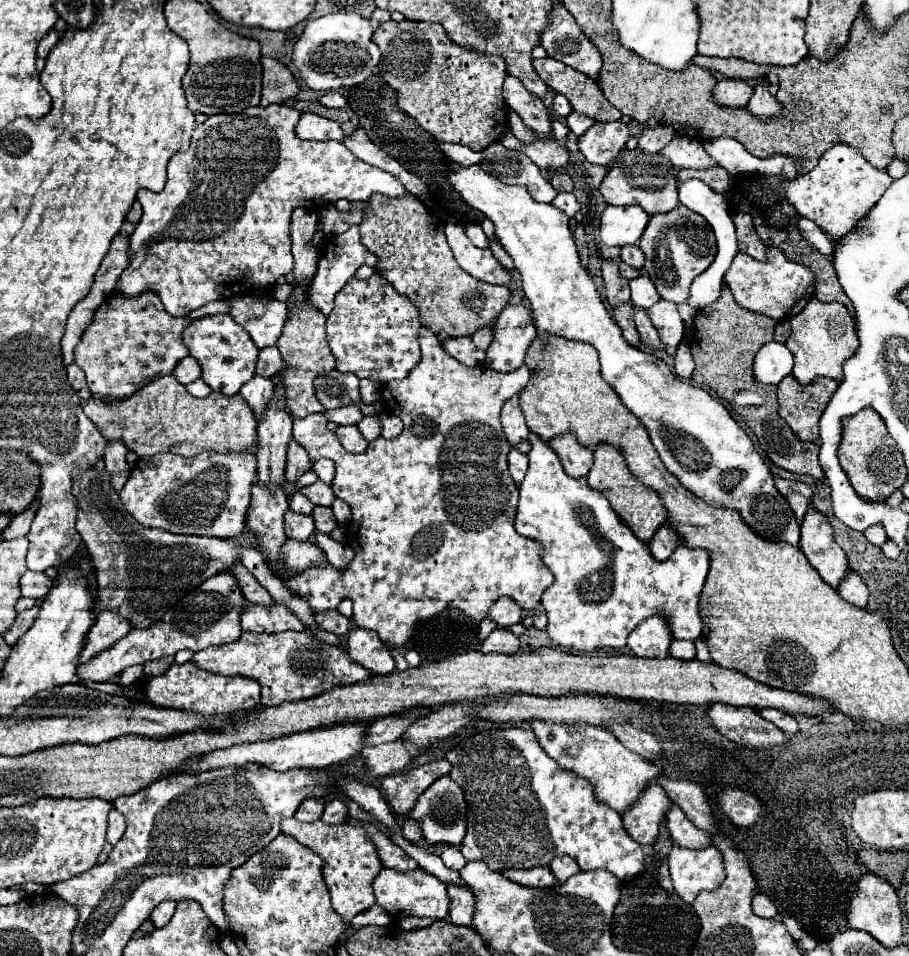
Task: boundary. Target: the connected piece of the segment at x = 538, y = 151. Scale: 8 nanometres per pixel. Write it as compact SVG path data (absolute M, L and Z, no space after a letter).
M504 137L502 143L510 149L524 151L540 169L558 171L560 167L564 167L570 161L570 155L568 155L566 147L562 147L554 137L546 137L546 139L530 143L530 145L522 145L514 137Z

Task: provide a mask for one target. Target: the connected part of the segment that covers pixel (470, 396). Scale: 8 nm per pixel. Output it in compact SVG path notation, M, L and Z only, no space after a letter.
M420 327L420 333L418 333L418 343L420 343L420 349L422 349L422 359L420 363L408 373L408 377L404 379L396 379L396 381L390 381L386 383L384 391L382 391L382 399L384 399L384 409L388 413L394 413L398 415L402 421L404 421L404 431L402 435L398 435L398 439L382 439L378 437L376 441L372 441L368 445L368 451L364 453L358 453L358 455L352 455L348 453L334 431L328 429L328 421L324 415L316 413L316 415L308 415L308 417L302 417L294 419L294 441L298 441L308 457L312 461L316 459L332 459L334 465L336 465L336 477L334 477L334 483L332 483L332 491L338 499L346 501L352 509L352 523L348 525L346 529L346 545L352 547L356 551L354 555L354 561L350 563L348 569L344 571L338 571L334 569L332 565L326 565L326 567L312 567L308 571L304 571L302 575L298 577L290 577L286 587L290 591L294 591L296 595L304 597L308 601L308 605L312 607L312 611L328 611L328 609L336 609L338 603L344 599L344 597L350 597L352 603L354 603L354 623L358 627L364 627L364 629L374 629L378 633L378 637L388 643L388 645L404 645L410 635L412 635L412 629L414 625L420 621L420 619L428 619L428 617L434 617L438 613L442 613L446 607L454 607L454 609L460 609L464 611L468 617L472 619L484 619L486 617L486 611L488 607L500 599L500 597L510 597L514 599L524 611L534 611L538 605L540 605L540 597L542 593L552 585L554 581L554 575L550 573L550 569L542 563L542 543L538 541L532 541L532 539L526 539L522 535L518 535L518 531L514 529L514 515L516 515L516 503L518 503L518 487L514 485L510 473L508 473L508 463L506 463L506 457L508 457L508 451L510 451L510 445L508 441L504 439L504 433L502 433L502 427L500 427L500 409L502 405L514 397L520 389L524 389L530 381L530 371L526 365L522 365L520 369L516 371L510 371L510 373L500 373L500 371L490 371L490 367L482 365L482 367L466 367L462 365L460 361L454 361L440 345L440 341L436 339L436 335L426 329L426 327Z

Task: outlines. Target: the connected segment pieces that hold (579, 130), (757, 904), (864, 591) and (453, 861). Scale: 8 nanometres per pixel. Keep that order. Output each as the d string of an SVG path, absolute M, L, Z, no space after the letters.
M572 111L568 117L566 117L566 121L568 121L568 127L570 127L570 131L574 133L574 135L584 135L592 125L594 125L594 119L590 119L590 117L584 117L584 115L580 115L580 113L576 113L576 111Z
M758 893L756 897L754 897L754 901L752 901L752 911L758 915L758 917L766 917L766 919L770 919L770 917L776 917L776 907L774 907L774 903L764 895L764 893Z
M850 571L846 575L846 579L842 579L842 583L838 585L838 593L844 601L856 605L856 607L866 607L868 603L868 587L862 583L860 575Z
M446 845L446 847L442 849L442 855L440 855L440 857L442 857L444 865L450 867L450 869L454 869L454 871L460 871L460 869L466 865L466 859L462 857L460 849L454 847L454 845Z

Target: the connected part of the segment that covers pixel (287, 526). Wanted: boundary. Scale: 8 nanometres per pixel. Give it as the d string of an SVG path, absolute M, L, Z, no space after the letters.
M288 509L284 513L284 531L290 539L308 539L314 533L314 519L310 515L300 515Z

